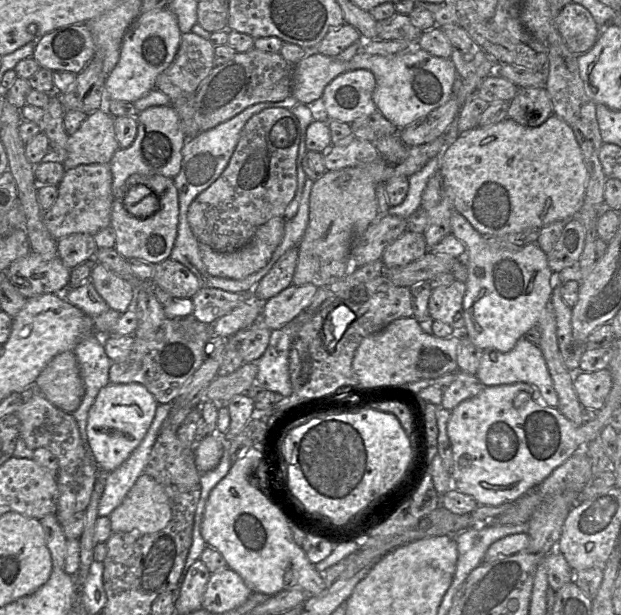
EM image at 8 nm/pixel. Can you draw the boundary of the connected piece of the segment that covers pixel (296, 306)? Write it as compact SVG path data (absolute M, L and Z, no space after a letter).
M291 284L277 295L262 303L260 322L270 330L283 327L308 307L318 287L313 284Z

